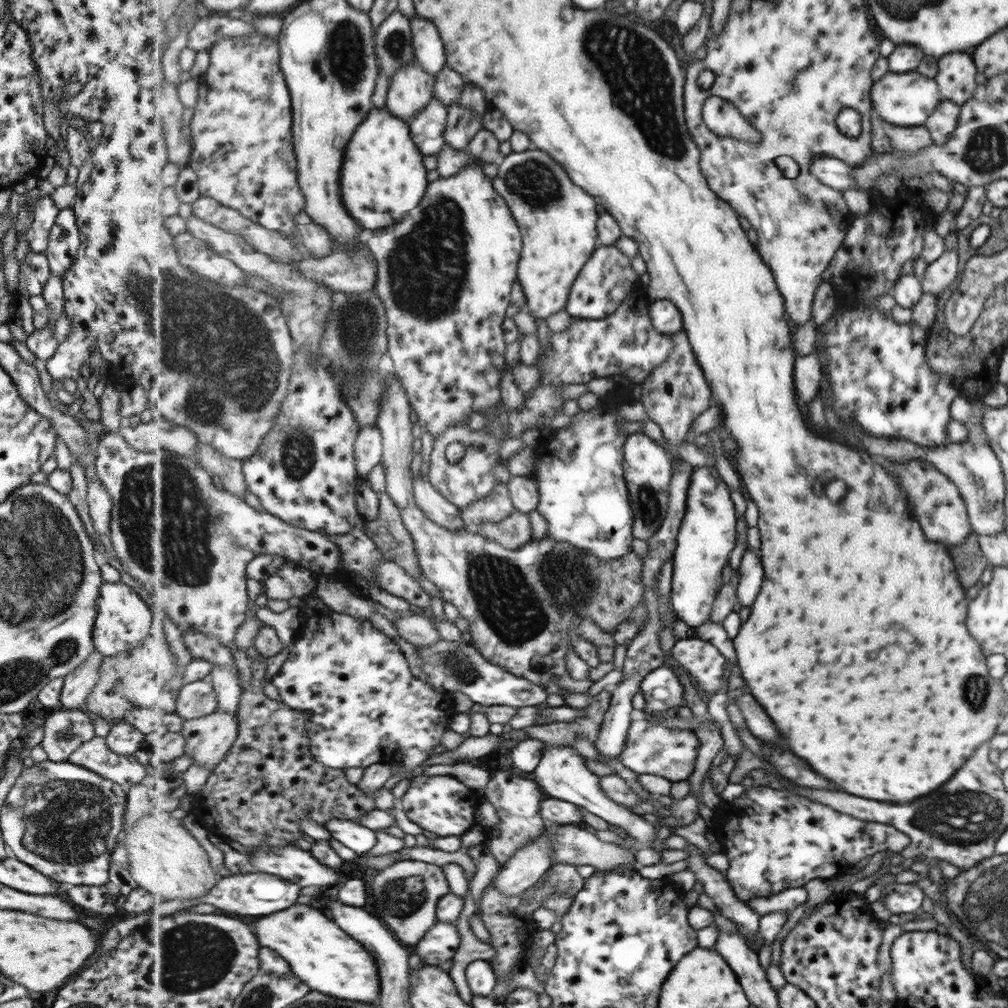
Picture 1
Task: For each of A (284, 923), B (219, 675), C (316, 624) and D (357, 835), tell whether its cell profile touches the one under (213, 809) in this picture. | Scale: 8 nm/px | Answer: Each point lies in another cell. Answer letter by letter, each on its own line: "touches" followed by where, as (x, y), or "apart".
A: apart
B: touches (240, 698)
C: touches (310, 736)
D: touches (339, 817)

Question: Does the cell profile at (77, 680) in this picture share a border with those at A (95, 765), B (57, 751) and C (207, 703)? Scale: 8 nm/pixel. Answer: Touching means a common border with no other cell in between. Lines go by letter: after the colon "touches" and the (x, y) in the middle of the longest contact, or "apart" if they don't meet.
A: apart
B: touches (70, 708)
C: apart

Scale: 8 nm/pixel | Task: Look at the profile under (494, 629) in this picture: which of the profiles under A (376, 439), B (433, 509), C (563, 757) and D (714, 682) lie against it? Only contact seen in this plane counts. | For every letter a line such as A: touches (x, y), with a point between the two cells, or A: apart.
A: touches (383, 442)
B: touches (427, 514)
C: apart
D: apart

